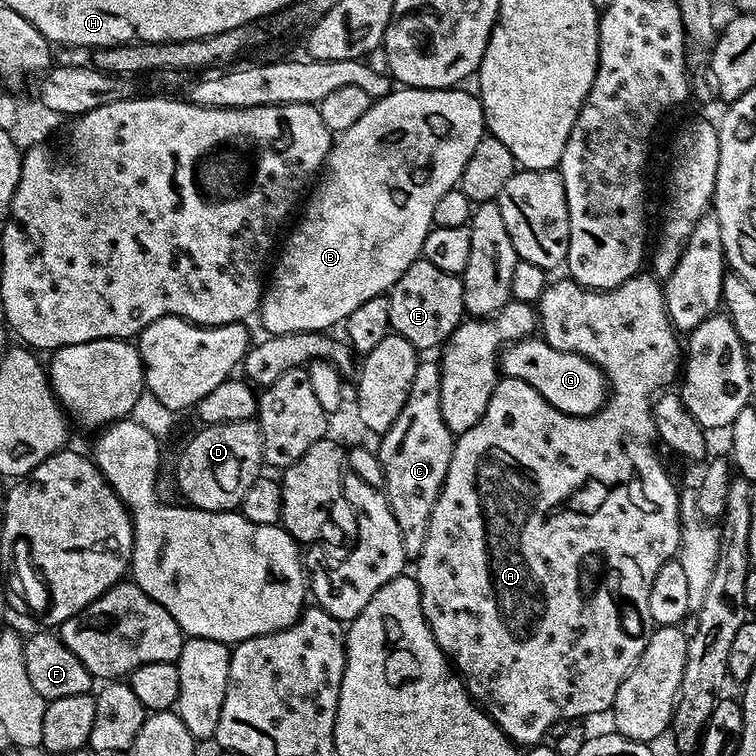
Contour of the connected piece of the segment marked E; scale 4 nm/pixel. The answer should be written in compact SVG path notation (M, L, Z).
M423 258L415 260L386 295L390 302L391 331L406 338L417 350L439 349L466 316L463 279L455 272L438 270L434 262Z

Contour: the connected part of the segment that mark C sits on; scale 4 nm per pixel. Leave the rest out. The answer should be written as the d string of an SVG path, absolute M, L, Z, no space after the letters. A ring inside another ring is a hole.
M421 359L414 370L414 382L406 406L402 406L390 430L379 437L378 455L384 471L384 493L388 496L390 510L394 510L404 554L408 558L419 558L422 546L426 546L430 514L444 485L452 457L454 434L446 422L442 422L441 384L439 363L435 359Z

